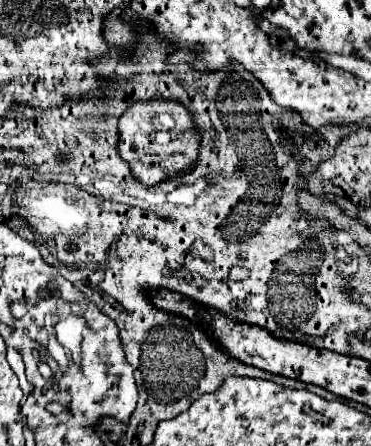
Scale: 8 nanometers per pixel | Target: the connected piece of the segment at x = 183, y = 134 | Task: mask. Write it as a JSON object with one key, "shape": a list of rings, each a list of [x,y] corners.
{"shape":[[[172,99],[130,103],[118,119],[118,155],[130,165],[132,175],[146,187],[188,173],[200,153],[200,133],[188,109]]]}

